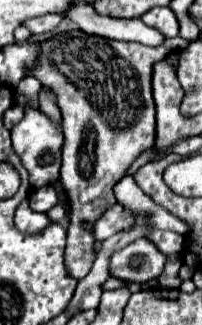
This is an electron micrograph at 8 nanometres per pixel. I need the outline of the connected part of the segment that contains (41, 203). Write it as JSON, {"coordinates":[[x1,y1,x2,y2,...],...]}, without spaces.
{"coordinates":[[42,186,30,192,30,208,36,212,48,212,56,204,58,204,58,196,54,186]]}

